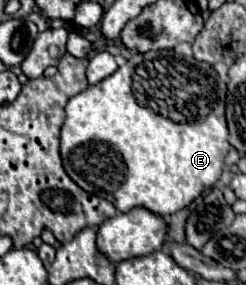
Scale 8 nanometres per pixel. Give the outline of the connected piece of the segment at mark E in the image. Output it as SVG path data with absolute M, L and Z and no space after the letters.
M148 51L148 53L132 55L126 65L118 67L112 75L108 75L106 79L102 79L96 85L90 85L86 91L74 95L68 101L68 105L66 105L66 121L64 121L62 137L60 137L60 143L62 143L60 145L60 153L62 153L62 163L64 163L66 173L84 191L110 201L122 213L130 211L132 207L146 207L146 209L166 217L166 215L172 215L172 213L176 213L176 211L180 211L184 207L188 207L204 189L212 187L220 179L222 167L224 167L224 157L226 157L226 153L230 149L226 125L228 125L226 123L226 83L212 69L212 65L208 65L204 61L198 61L194 57L186 57L186 55L176 53L176 51Z

